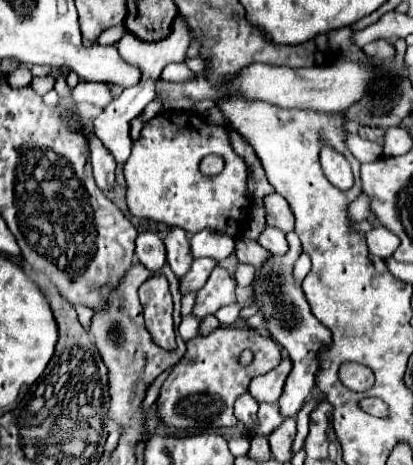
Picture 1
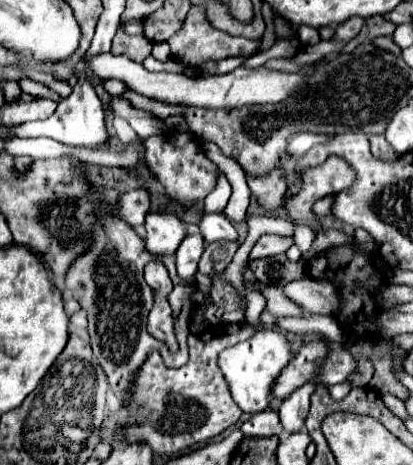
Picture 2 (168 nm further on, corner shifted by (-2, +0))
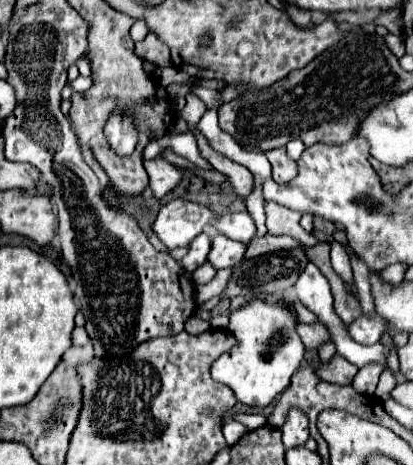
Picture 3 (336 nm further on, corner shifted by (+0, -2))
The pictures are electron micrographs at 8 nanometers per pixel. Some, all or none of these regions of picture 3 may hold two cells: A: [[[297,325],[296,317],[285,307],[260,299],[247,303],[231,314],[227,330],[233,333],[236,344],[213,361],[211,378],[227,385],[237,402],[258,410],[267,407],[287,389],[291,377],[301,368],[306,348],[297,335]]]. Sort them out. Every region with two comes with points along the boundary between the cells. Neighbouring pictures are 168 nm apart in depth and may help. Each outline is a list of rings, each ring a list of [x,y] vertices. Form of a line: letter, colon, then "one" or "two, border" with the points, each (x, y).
A: one

